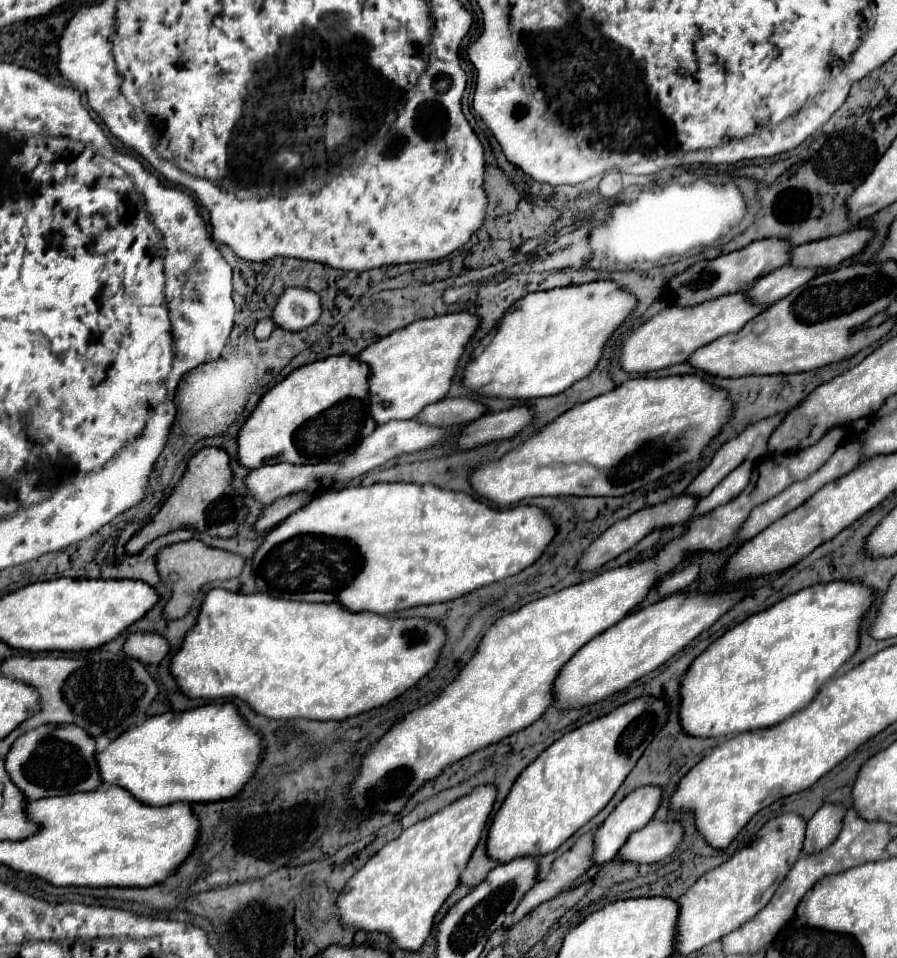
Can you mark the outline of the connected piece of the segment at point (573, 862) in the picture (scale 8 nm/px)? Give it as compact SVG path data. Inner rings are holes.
M592 832L580 836L568 852L564 852L560 858L554 860L548 876L544 880L536 882L536 886L532 886L532 890L528 890L524 894L522 902L518 904L514 914L508 918L506 926L508 928L514 926L522 916L526 916L530 910L534 910L534 906L540 906L542 902L554 898L564 888L568 888L572 884L572 880L580 878L590 868L590 862L588 862L590 852L592 852Z

